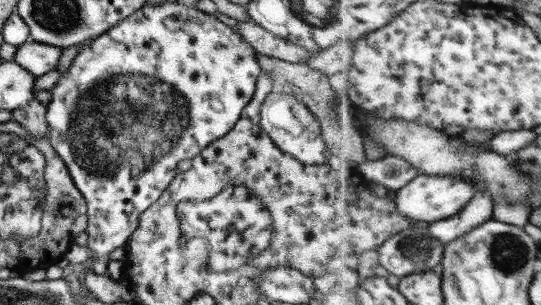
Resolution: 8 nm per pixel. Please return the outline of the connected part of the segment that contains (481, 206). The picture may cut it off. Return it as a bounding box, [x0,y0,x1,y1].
[430,191,496,244]

